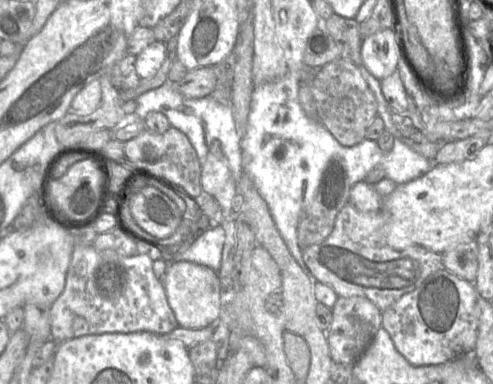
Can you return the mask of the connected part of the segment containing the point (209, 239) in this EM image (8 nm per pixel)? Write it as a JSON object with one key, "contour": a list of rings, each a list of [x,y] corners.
{"contour":[[[221,225],[211,226],[202,231],[186,249],[176,254],[171,262],[193,262],[208,266],[218,272],[225,236],[225,231]]]}

